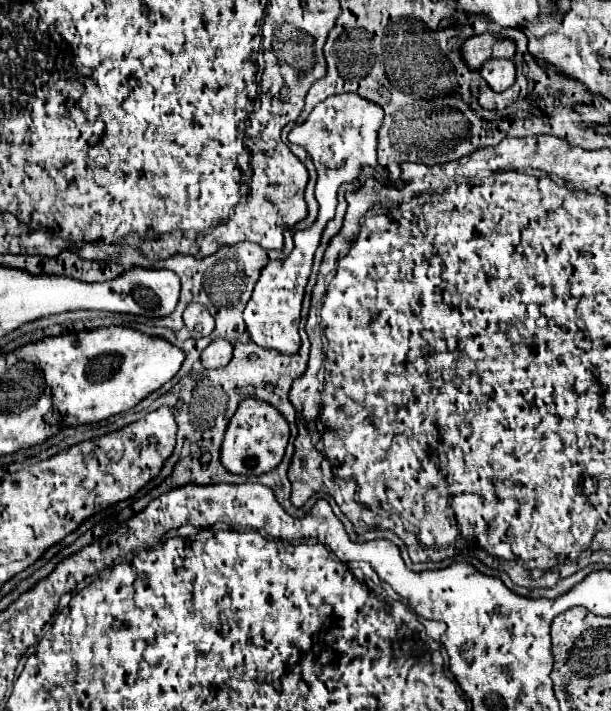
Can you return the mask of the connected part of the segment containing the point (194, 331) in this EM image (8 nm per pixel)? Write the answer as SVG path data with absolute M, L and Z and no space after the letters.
M190 304L184 310L184 324L190 330L192 338L208 336L214 330L214 318L208 314L208 310L200 304Z

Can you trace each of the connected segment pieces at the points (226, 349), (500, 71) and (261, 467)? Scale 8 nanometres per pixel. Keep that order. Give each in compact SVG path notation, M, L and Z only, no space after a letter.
M214 340L200 356L204 368L222 368L232 358L232 344L228 340Z
M488 60L480 68L480 74L494 92L504 92L516 80L516 64L512 60Z
M248 398L240 402L236 414L228 422L220 450L220 462L232 474L242 474L242 476L266 474L280 464L288 444L288 436L290 436L288 422L274 406L270 406L264 400Z

